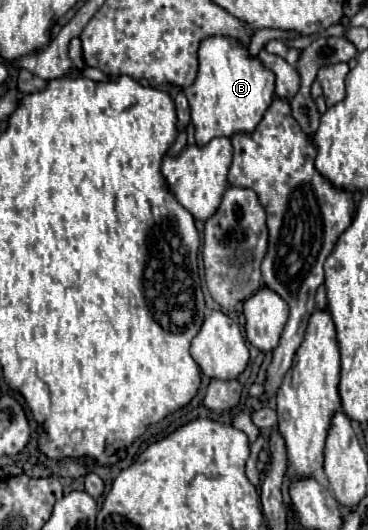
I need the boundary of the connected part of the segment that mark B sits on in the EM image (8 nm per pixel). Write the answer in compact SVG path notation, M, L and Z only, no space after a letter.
M209 37L199 47L199 73L191 87L185 89L199 147L215 137L233 137L235 133L251 133L263 119L267 105L273 101L275 75L265 69L259 59L249 59L245 47L229 37Z

